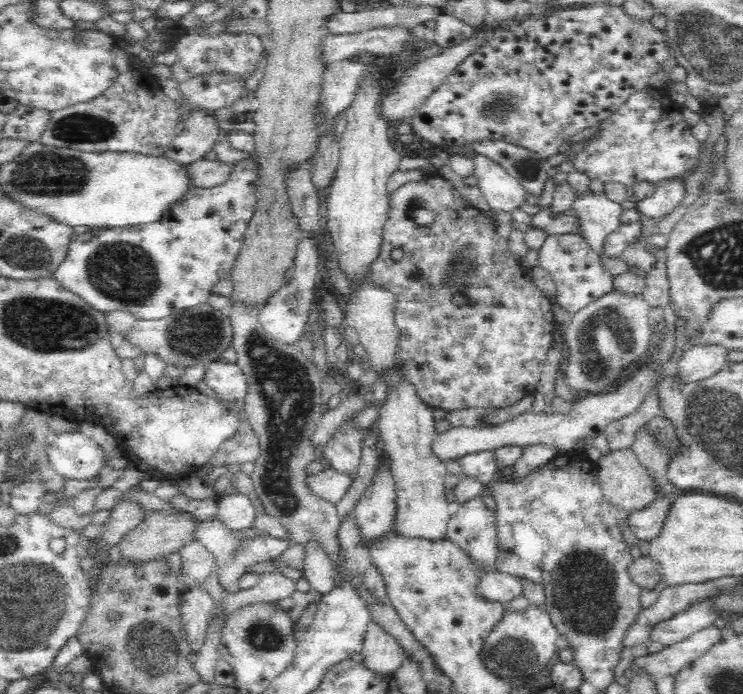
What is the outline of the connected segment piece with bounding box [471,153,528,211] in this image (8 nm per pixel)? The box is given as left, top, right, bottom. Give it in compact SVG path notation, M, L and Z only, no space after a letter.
M474 154L474 176L491 209L512 211L527 202L528 192L499 162Z

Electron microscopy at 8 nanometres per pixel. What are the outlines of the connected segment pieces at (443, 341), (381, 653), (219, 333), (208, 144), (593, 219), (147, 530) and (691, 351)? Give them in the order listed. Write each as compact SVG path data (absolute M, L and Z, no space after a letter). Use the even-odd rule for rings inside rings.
M440 176L429 178L424 182L406 182L388 201L387 218L382 228L382 234L380 234L378 252L376 252L374 260L368 264L362 279L364 279L363 284L370 285L374 289L382 289L382 293L390 293L390 297L394 297L394 302L390 306L390 320L394 323L395 330L394 354L387 359L389 363L384 364L377 371L376 380L369 386L369 389L373 392L373 398L368 405L357 411L357 422L361 422L362 426L375 426L381 416L381 410L385 409L390 393L393 393L394 389L401 388L402 385L408 385L410 389L414 389L414 396L418 397L418 400L426 406L438 408L447 413L471 408L504 408L520 402L526 395L536 394L535 386L541 377L542 362L545 360L552 340L550 336L556 330L558 323L552 314L552 303L540 291L540 288L536 287L528 272L514 259L512 253L510 253L508 241L497 235L493 219L488 217L486 212L476 209L470 201L460 195L452 182ZM415 208L433 210L436 213L434 224L422 227L414 223L412 217L410 217L410 212ZM394 248L400 248L404 252L404 256L400 260L394 260L390 256L390 250L394 250ZM456 293L464 294L468 298L468 304L463 307L454 305L452 298ZM491 301L499 301L500 306L491 305Z
M374 622L367 624L358 653L362 654L362 666L382 677L394 676L407 659L392 636Z
M202 303L183 311L176 311L158 320L140 320L122 332L123 342L138 348L146 357L154 355L167 365L172 364L183 374L186 368L202 362L208 365L221 359L222 354L230 348L234 329L226 311L215 310L208 303Z
M198 111L185 120L185 127L160 157L184 168L197 160L204 159L220 134L212 112Z
M588 190L579 197L575 197L570 208L570 215L574 217L577 234L601 257L605 254L604 245L606 237L620 226L620 218L623 210L624 208L622 208L620 203L610 200L606 194L595 195Z
M156 511L146 522L138 526L129 537L119 545L120 556L126 564L141 565L147 562L160 561L162 558L179 551L193 542L194 516L186 512L170 511L168 514Z
M693 346L685 348L677 361L680 383L694 384L714 376L727 365L726 349L716 346Z

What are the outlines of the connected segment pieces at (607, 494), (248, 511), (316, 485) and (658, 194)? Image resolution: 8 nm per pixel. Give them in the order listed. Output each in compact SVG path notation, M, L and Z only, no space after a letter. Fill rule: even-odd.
M632 449L610 452L601 457L597 462L597 474L599 475L599 484L602 497L620 513L627 516L646 510L650 504L653 504L657 498L650 478L647 478L644 468L639 466L635 459L636 455Z
M242 493L226 496L217 501L219 521L230 531L252 530L258 514L252 502Z
M326 468L315 476L309 476L310 489L314 494L336 505L346 494L348 488L358 478L358 468L352 472L342 472L334 468Z
M681 179L662 181L656 185L653 195L636 201L636 206L642 217L660 220L680 206L684 192L684 183Z

